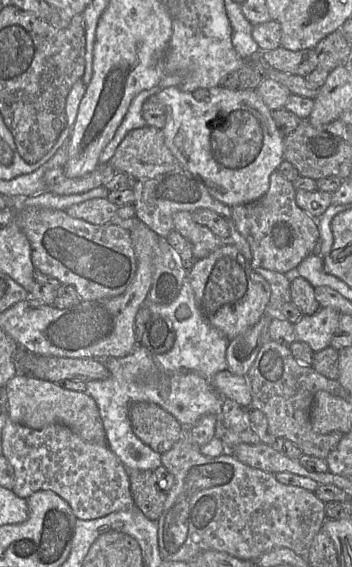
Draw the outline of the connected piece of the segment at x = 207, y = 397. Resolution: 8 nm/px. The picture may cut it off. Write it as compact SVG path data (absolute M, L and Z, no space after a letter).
M188 276L185 279L181 290L174 301L168 305L149 304L151 313L167 317L175 330L175 342L173 347L164 354L154 354L143 345L139 344L133 351L124 357L107 357L101 361L109 371L109 376L104 380L90 380L86 382L86 391L97 404L103 422L106 435L106 444L115 453L117 458L128 470L146 470L154 472L162 465L161 454L153 451L144 444L133 432L129 419L129 407L134 402L152 402L170 413L184 428L191 428L202 417L213 414L217 421L214 437L220 439L225 447L225 453L231 453L238 444L259 444L262 443L256 433L251 429L236 433L225 427L222 421L222 407L224 398L217 392L213 385L213 378L218 372L227 370L226 350L228 338L217 328L206 323L195 302L195 296Z

